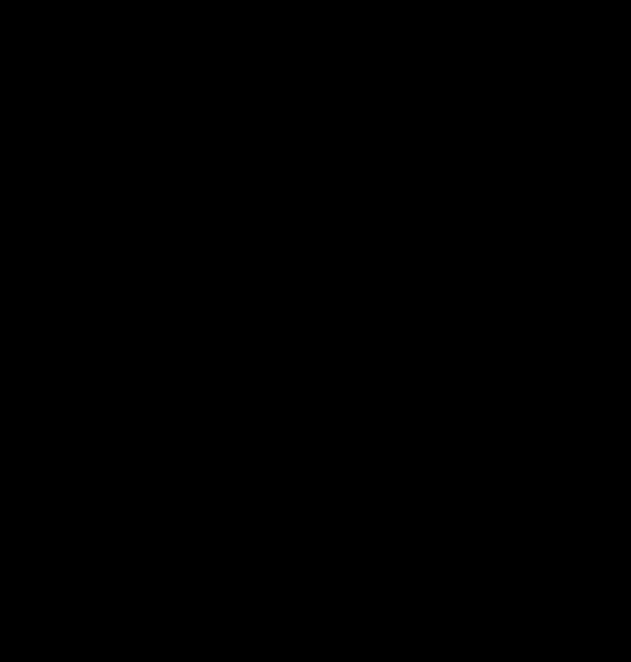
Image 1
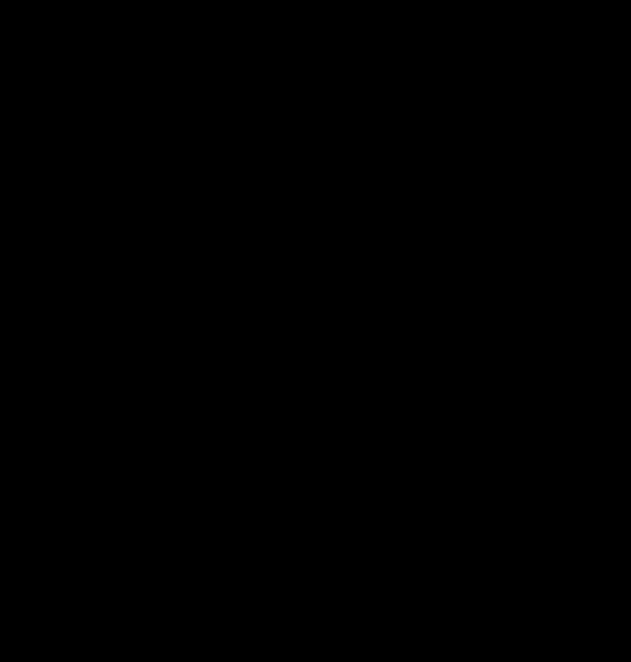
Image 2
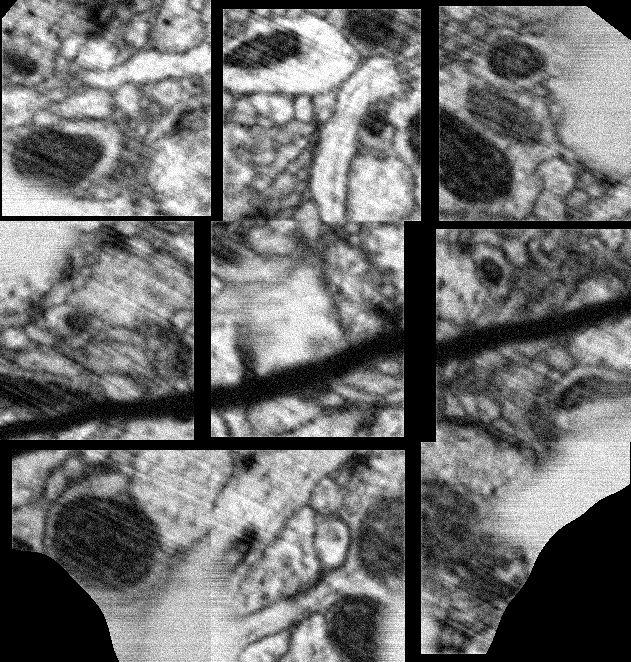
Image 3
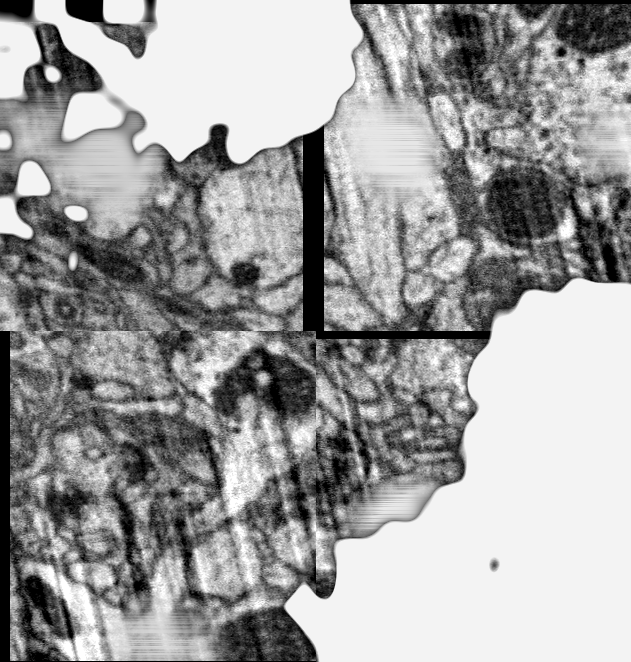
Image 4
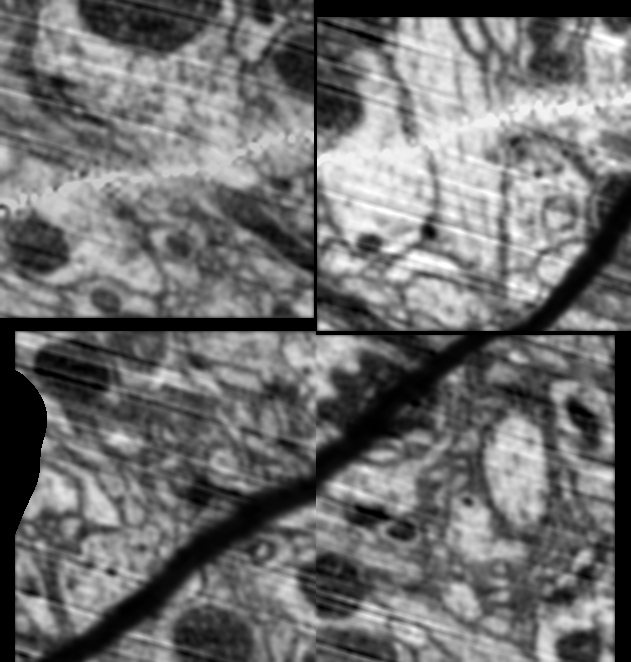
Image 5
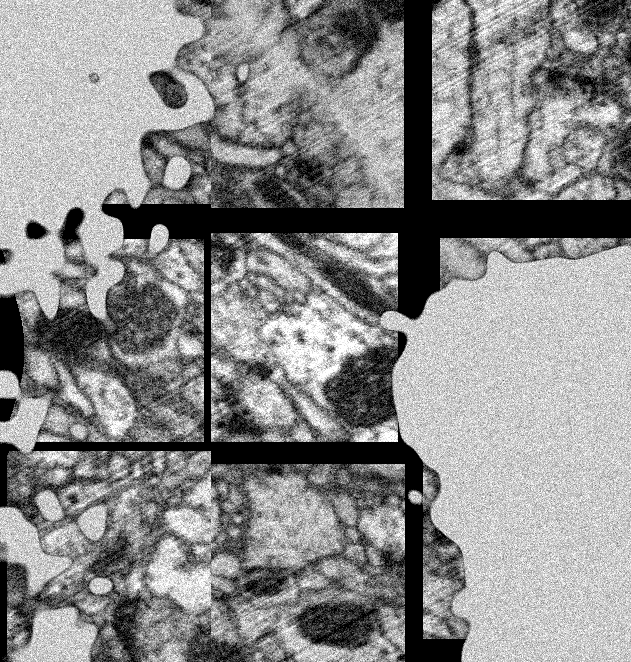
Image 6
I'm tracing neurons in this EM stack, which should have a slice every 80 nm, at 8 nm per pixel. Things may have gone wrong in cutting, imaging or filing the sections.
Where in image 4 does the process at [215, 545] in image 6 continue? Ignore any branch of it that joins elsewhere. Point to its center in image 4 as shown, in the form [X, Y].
[101, 577]

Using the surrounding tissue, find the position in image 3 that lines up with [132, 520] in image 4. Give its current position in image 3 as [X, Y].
[274, 174]

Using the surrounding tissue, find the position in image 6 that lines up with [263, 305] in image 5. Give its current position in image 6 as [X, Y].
[265, 297]

